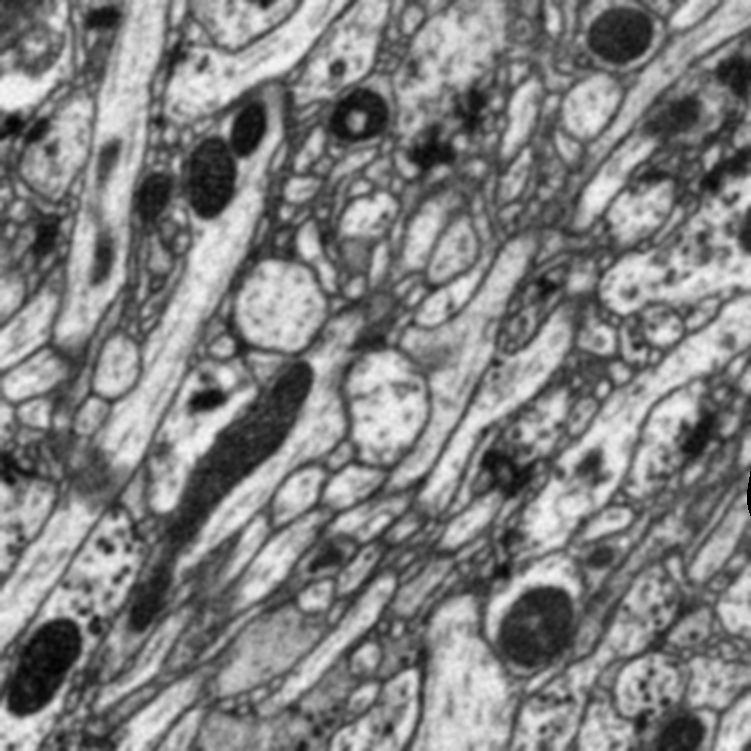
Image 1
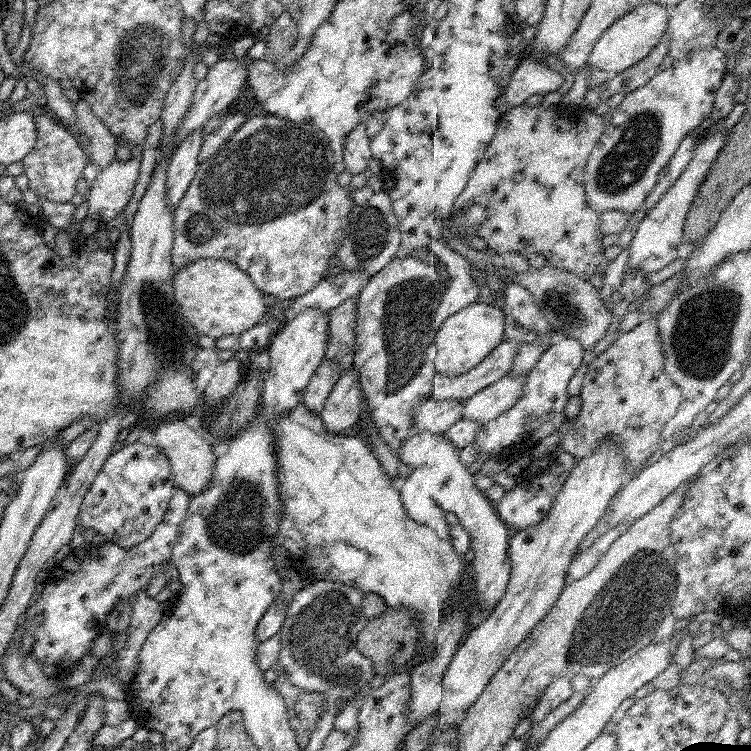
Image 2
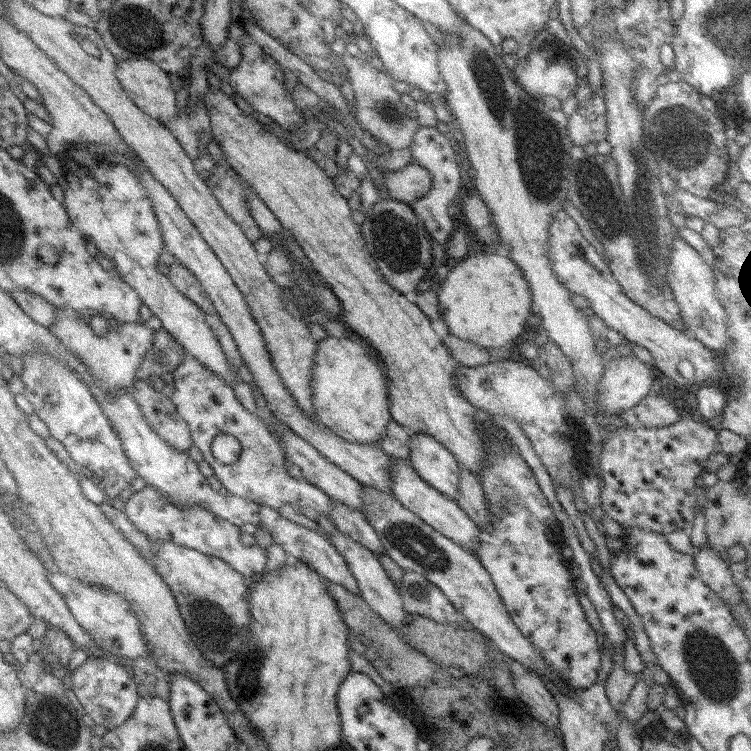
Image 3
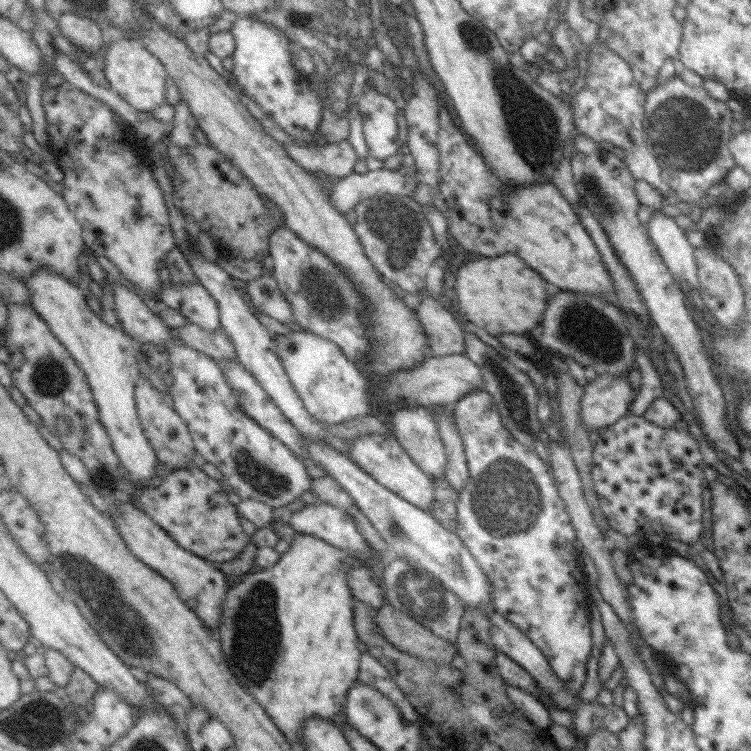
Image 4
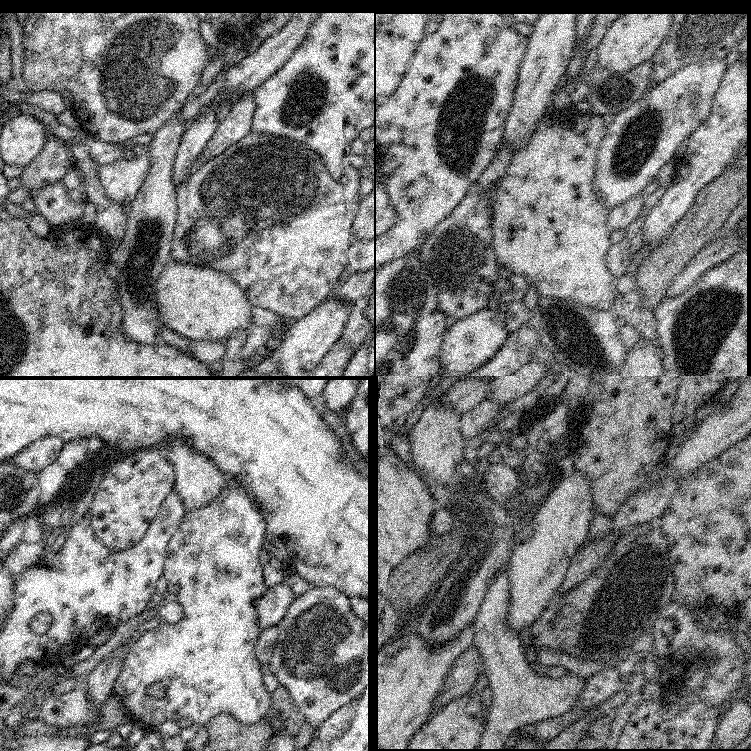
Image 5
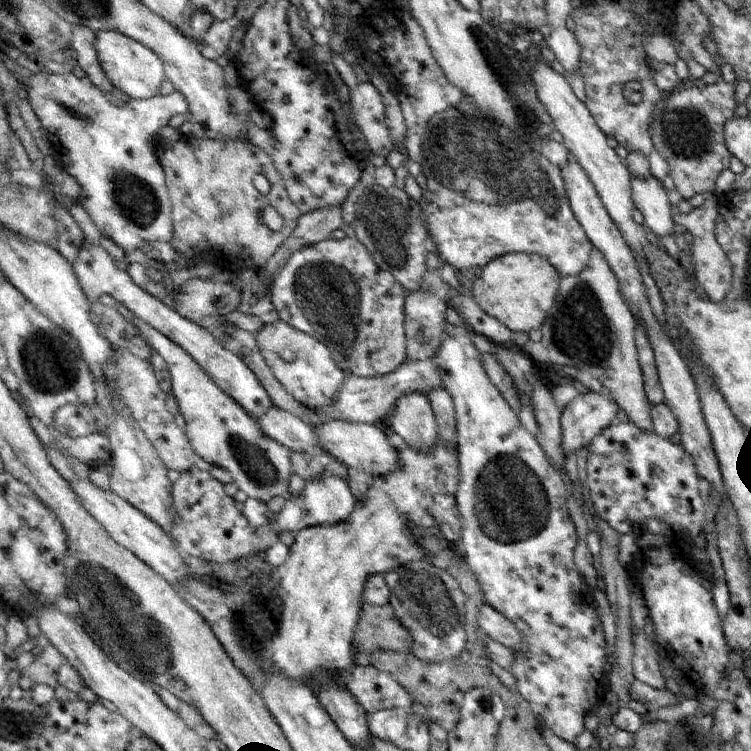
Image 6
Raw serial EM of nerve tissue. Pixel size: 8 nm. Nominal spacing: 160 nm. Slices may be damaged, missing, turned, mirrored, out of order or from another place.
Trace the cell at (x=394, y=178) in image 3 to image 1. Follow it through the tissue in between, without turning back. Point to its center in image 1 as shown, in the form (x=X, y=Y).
(x=298, y=191)

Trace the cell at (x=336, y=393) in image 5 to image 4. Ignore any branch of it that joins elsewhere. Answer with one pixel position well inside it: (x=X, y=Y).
(x=414, y=427)

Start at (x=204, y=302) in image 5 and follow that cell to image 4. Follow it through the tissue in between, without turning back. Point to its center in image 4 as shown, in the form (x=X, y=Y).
(x=502, y=295)

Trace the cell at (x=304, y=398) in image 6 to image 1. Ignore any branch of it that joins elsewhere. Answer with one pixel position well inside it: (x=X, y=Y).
(x=387, y=399)

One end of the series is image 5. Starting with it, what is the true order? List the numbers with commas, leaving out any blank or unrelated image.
5, 2, 6, 4, 3, 1

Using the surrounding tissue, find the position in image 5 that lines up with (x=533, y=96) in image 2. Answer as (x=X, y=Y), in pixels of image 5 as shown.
(x=528, y=108)

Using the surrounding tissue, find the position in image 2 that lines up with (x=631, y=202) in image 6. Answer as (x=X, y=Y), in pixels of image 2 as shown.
(x=119, y=216)

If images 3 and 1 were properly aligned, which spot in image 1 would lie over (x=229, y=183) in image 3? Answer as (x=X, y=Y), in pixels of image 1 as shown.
(x=521, y=183)

